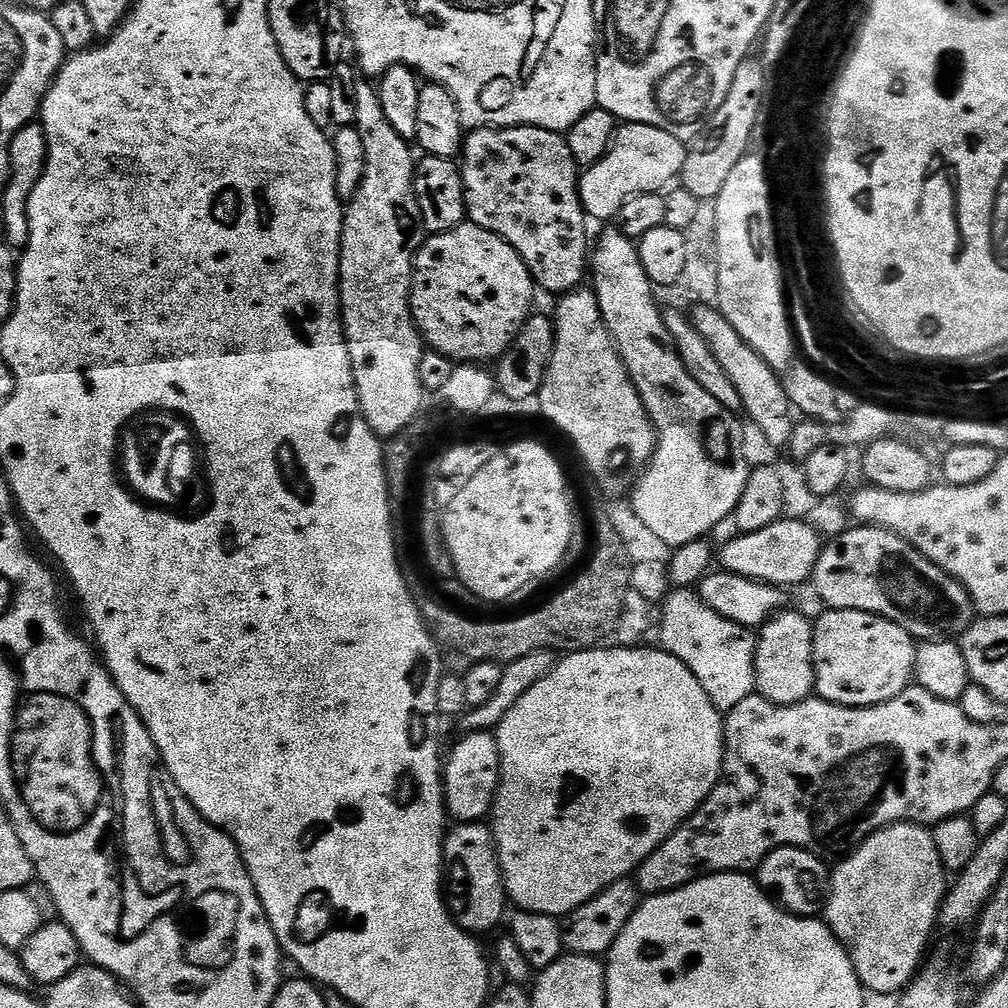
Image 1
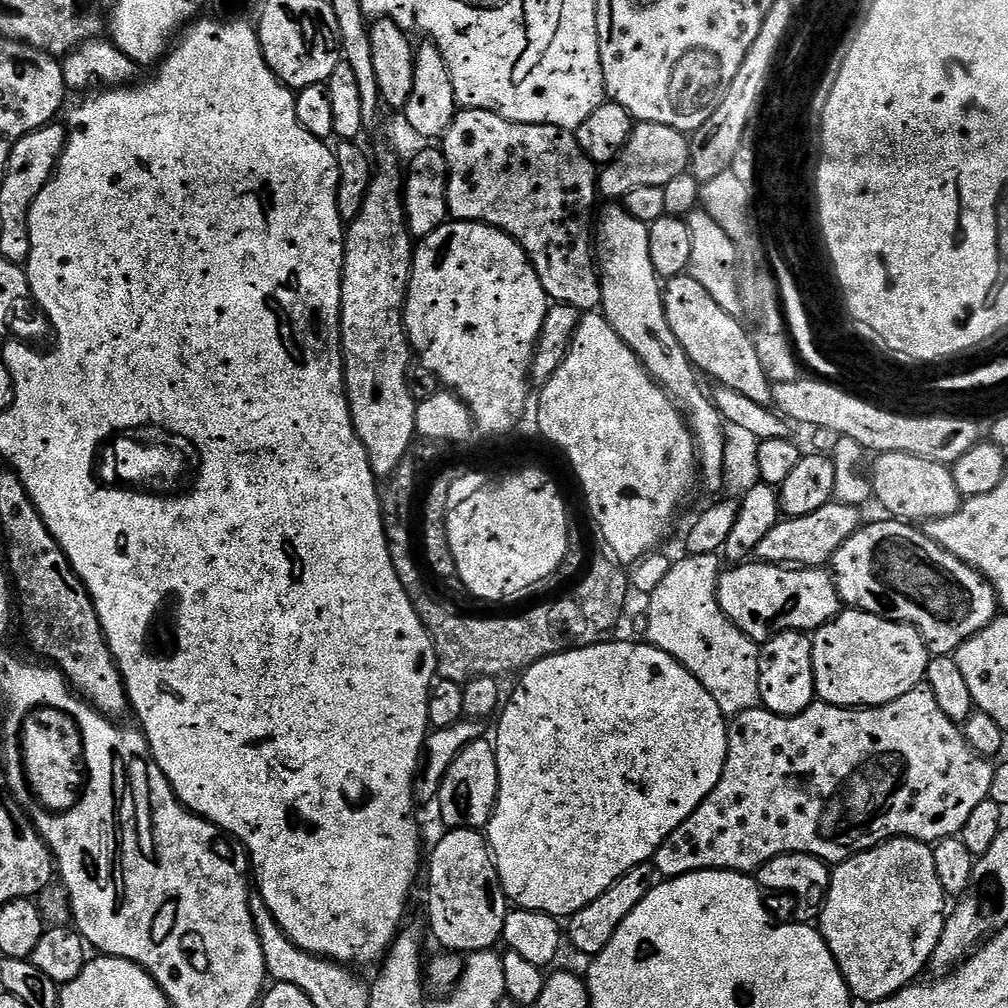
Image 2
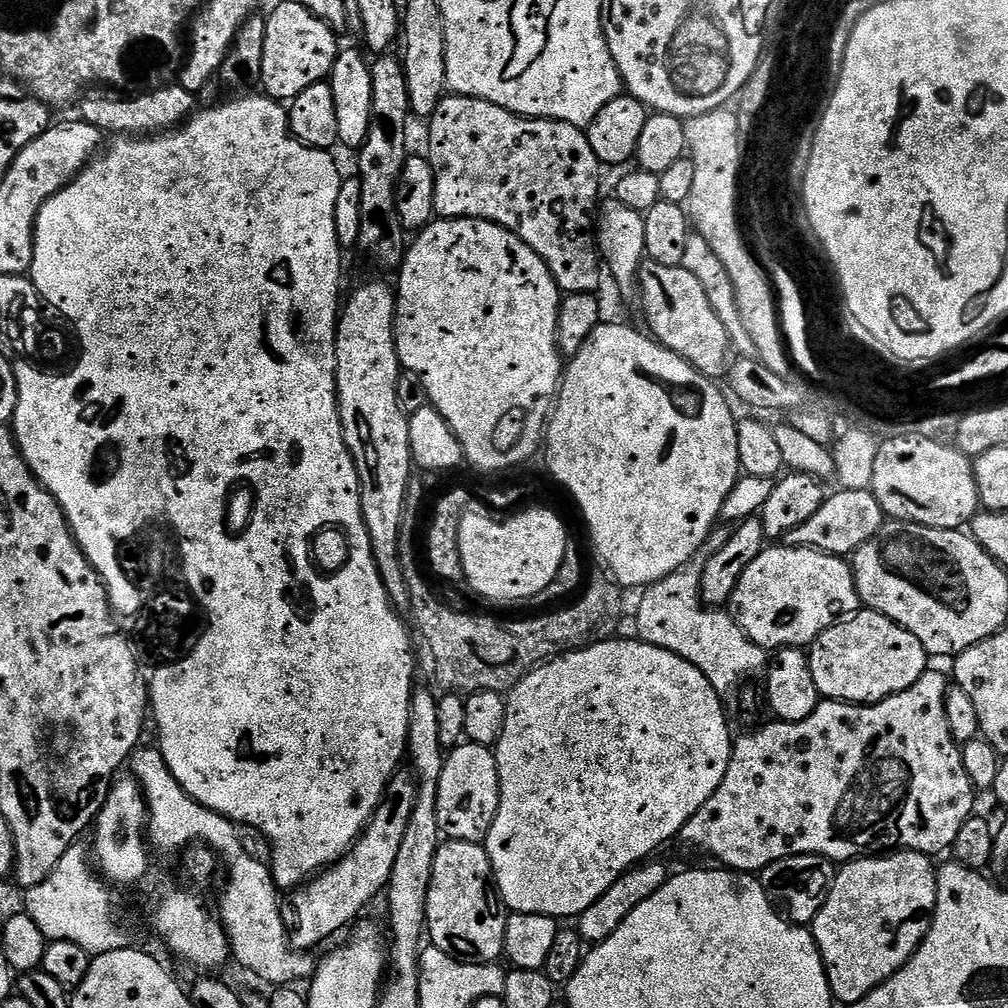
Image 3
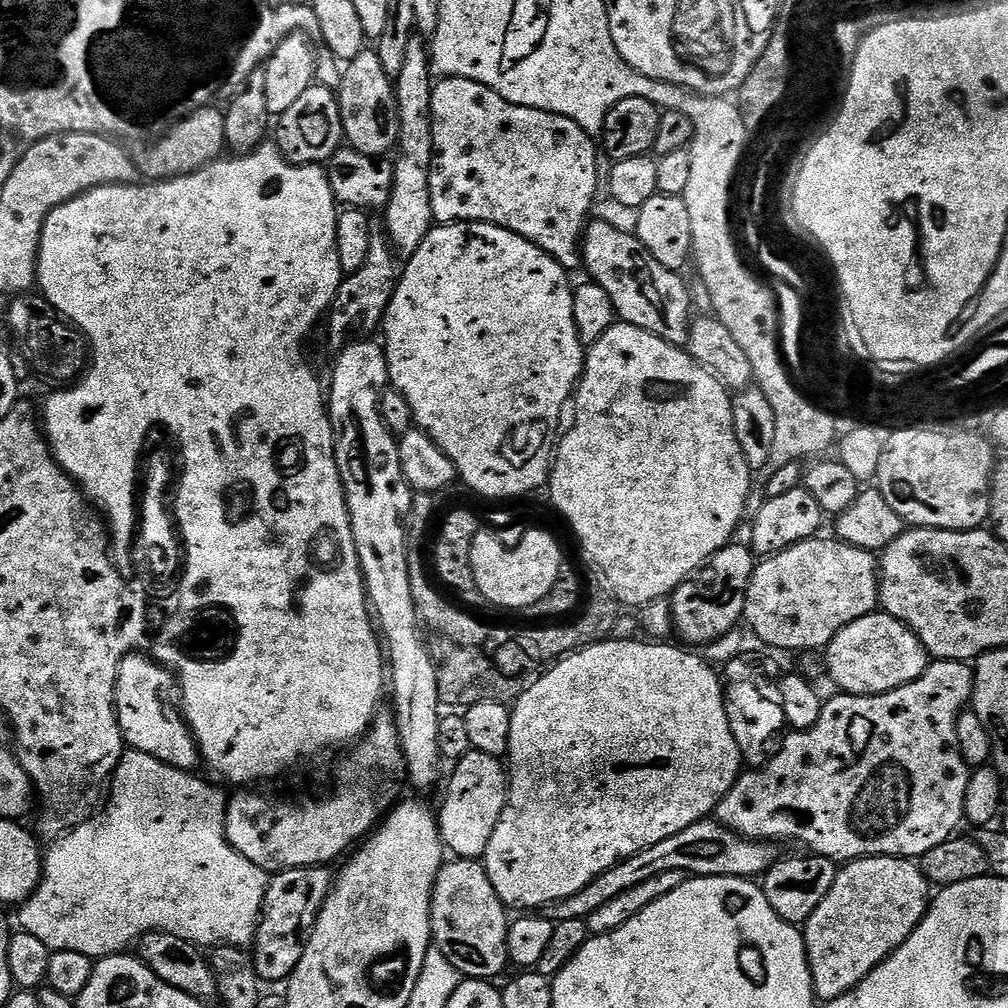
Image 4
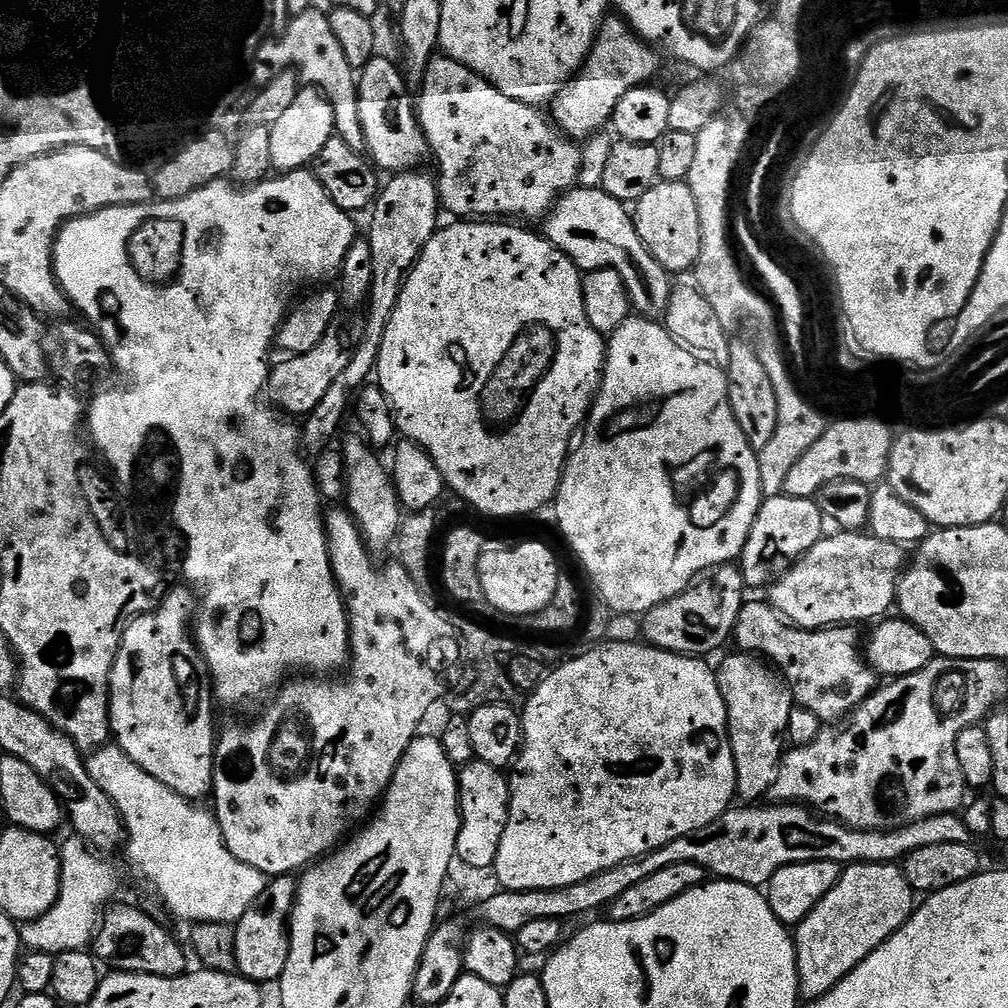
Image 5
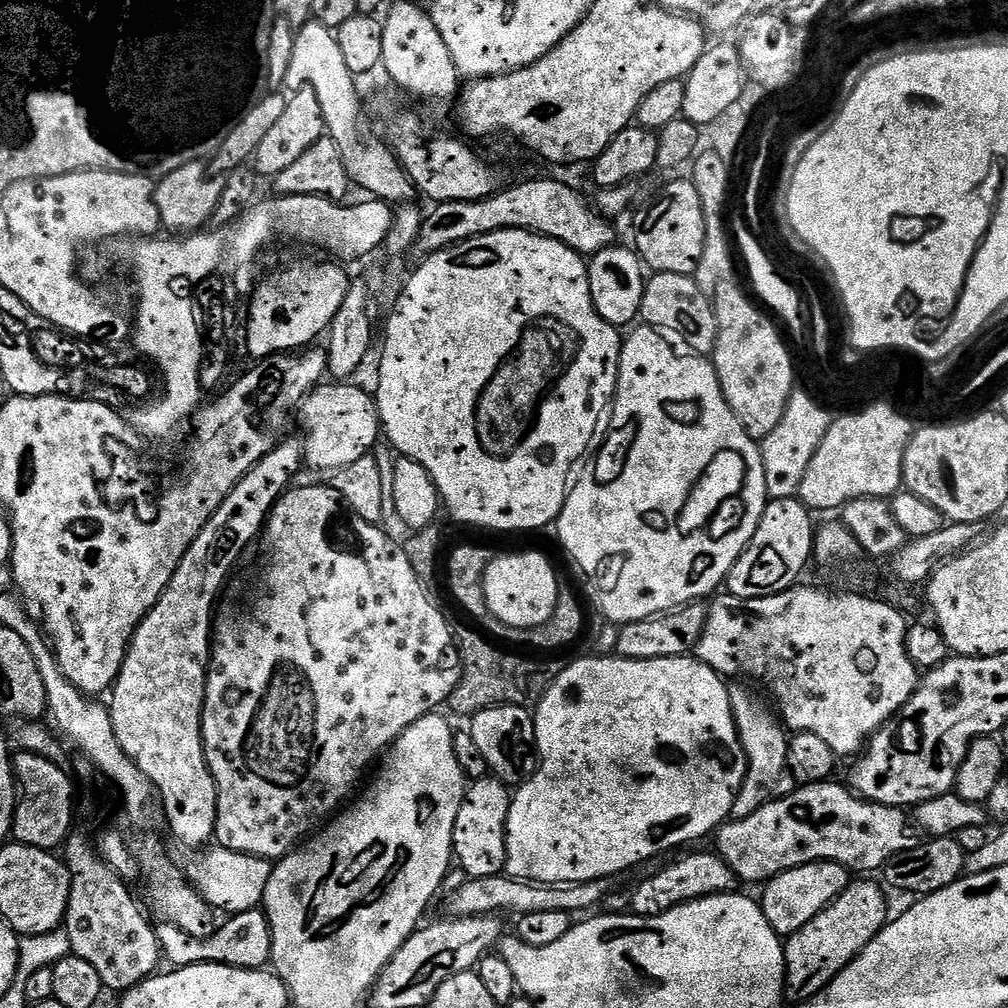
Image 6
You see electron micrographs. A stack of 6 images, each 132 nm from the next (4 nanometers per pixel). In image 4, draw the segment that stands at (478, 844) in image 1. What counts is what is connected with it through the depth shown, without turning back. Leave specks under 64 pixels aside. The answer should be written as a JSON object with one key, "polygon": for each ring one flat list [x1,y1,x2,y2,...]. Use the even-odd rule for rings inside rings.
{"polygon":[[452,858,441,868,432,891,432,943,446,954,461,977,491,981,496,978,492,976,509,967,507,914,480,860]]}

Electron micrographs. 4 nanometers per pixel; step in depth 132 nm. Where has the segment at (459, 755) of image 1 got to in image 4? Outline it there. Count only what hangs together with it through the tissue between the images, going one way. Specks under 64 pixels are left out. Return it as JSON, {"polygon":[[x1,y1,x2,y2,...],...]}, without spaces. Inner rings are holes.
{"polygon":[[470,751,455,761,444,805,438,808,440,839,453,857,480,860,508,804,508,773,501,757]]}

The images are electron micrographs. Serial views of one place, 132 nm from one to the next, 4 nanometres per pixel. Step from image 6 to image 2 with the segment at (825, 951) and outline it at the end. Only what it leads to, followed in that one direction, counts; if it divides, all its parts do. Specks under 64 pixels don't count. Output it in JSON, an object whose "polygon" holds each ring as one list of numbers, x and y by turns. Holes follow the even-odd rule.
{"polygon":[[903,838,887,840,885,844,879,844,877,848,871,848,865,852,859,852,851,860,844,860,831,869,828,882,828,897,824,900,824,909,820,911,818,927,820,933,824,936,826,946,830,946,830,950,838,962,842,978,848,984,848,989,852,991,853,997,857,1001,865,1000,868,1006,875,1006,879,1000,890,998,894,993,900,992,903,988,908,987,909,984,913,983,919,977,916,975,924,967,926,969,929,967,934,950,938,946,938,942,944,933,944,922,946,919,944,899,946,899,946,893,942,882,938,882,938,870,934,862,932,848,927,844,923,844,921,840,906,840]]}

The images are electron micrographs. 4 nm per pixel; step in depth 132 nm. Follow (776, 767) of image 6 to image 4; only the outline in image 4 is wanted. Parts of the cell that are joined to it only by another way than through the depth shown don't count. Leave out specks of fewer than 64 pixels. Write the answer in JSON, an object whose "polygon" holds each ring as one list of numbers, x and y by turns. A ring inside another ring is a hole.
{"polygon":[[741,654,726,664,722,670,722,687,727,706,727,720,731,733,738,742,743,763,750,768,765,767,775,755,778,747,776,734,785,727,784,711,779,699,770,690,772,672,760,658,750,658]]}

